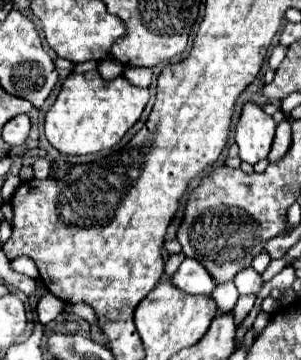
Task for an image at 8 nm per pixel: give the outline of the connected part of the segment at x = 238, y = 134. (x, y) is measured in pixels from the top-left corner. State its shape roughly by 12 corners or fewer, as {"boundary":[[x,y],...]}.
{"boundary":[[245,103],[235,129],[241,161],[265,159],[275,121]]}

